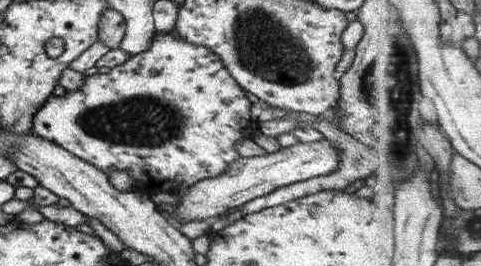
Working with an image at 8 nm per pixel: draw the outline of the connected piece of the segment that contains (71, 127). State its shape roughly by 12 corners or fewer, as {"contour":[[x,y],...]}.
{"contour":[[154,34],[30,133],[181,191],[239,158],[250,101],[207,47]]}

